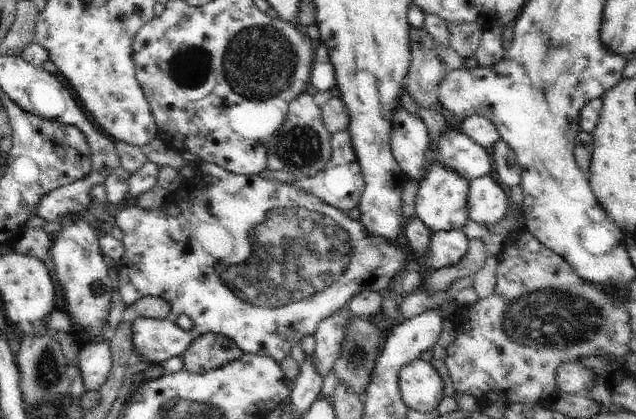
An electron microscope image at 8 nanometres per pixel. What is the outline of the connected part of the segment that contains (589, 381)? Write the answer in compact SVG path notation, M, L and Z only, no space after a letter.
M581 361L563 363L557 369L557 386L570 394L584 394L595 387L595 371L587 369Z

